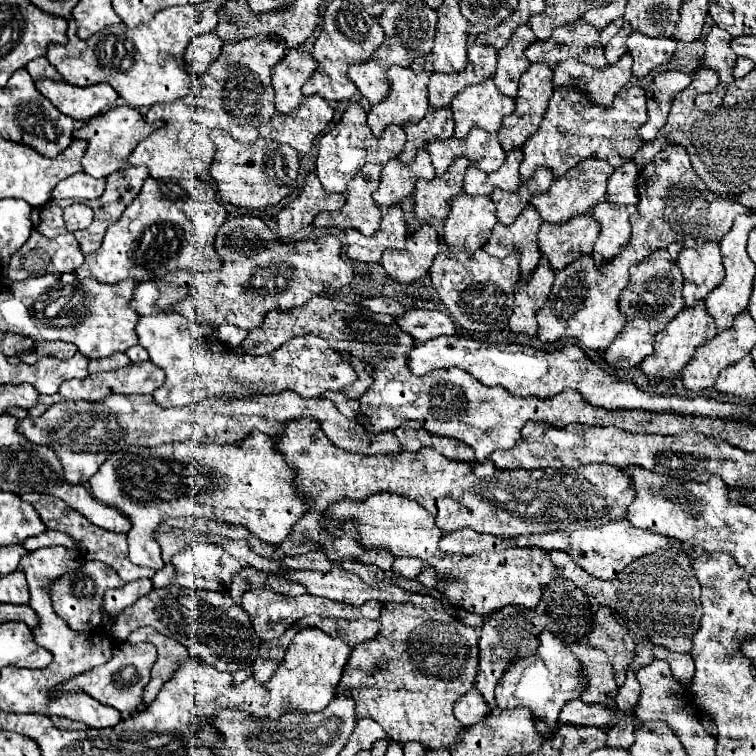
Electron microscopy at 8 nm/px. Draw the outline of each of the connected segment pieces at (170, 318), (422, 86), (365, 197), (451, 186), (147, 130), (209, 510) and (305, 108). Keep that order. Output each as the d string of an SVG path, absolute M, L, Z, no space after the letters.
M159 284L159 288L161 298L157 302L165 312L139 318L135 332L139 344L149 352L149 358L165 372L165 384L153 392L155 402L163 408L199 404L215 396L243 398L249 394L275 394L283 390L293 390L303 398L317 398L327 390L345 390L357 380L351 364L315 334L297 336L265 356L235 354L233 348L215 338L211 326L201 326L177 312L169 312L171 304L187 296L185 288L167 284Z
M391 66L387 70L387 80L389 80L389 94L369 110L367 124L371 126L371 132L375 136L381 136L383 128L387 124L407 124L407 122L419 122L427 110L429 110L429 100L427 100L427 84L429 84L429 72L413 72L411 68L403 66Z
M367 164L353 176L347 192L345 204L339 212L321 212L315 216L313 224L321 226L339 226L339 228L357 228L365 236L371 236L381 222L381 210L373 200L373 192L377 190L381 180L381 166Z
M467 158L455 160L451 168L441 178L433 180L419 180L415 184L415 216L421 222L431 222L431 220L445 220L447 212L451 208L449 200L457 196L463 188L463 176L469 166Z
M117 106L111 112L105 112L101 116L91 118L85 128L75 132L75 138L83 138L89 142L85 150L85 160L83 160L83 170L91 174L93 178L107 178L113 172L123 172L127 168L127 158L135 150L135 146L145 140L151 134L151 126L145 122L145 118L129 108L129 106Z
M251 432L239 444L199 442L193 446L191 442L175 442L155 448L125 446L111 454L99 472L91 476L89 490L95 500L117 508L131 520L127 534L129 558L137 566L153 570L163 568L155 534L169 518L207 518L211 520L207 523L209 534L216 534L218 528L220 535L228 535L227 540L246 536L247 543L249 535L251 539L251 534L255 534L263 542L277 546L307 510L295 494L293 468L273 450L271 438L263 432Z
M307 96L291 114L277 112L267 124L259 126L263 138L289 144L299 154L309 154L315 138L333 120L333 108L321 96Z

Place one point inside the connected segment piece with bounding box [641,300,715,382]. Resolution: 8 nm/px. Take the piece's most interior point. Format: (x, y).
(675, 345)

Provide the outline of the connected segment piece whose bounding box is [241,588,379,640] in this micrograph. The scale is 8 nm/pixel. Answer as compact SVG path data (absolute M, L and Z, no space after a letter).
M251 588L243 594L241 600L241 608L249 614L249 620L257 632L257 636L261 640L273 640L283 636L283 632L295 624L295 620L307 616L307 614L317 614L317 616L329 616L329 618L347 618L347 620L357 620L357 618L369 618L369 620L377 620L379 618L379 604L375 600L365 602L363 606L355 608L349 604L341 604L341 602L333 602L327 598L319 598L319 596L311 596L311 594L303 594L303 596L283 596L277 594L269 588Z

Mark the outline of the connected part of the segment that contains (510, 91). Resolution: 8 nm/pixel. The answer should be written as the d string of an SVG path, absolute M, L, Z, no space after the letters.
M521 24L509 44L505 48L499 50L499 64L497 64L497 72L493 76L497 88L505 94L505 96L517 96L517 84L521 74L531 66L531 62L525 58L525 48L529 44L533 44L537 38L531 32L531 28L527 24Z

